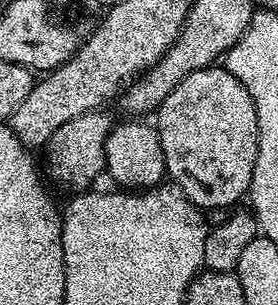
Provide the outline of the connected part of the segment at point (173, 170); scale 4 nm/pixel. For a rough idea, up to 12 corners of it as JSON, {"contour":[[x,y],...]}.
{"contour":[[221,65],[156,111],[169,181],[203,211],[247,197],[258,121]]}

